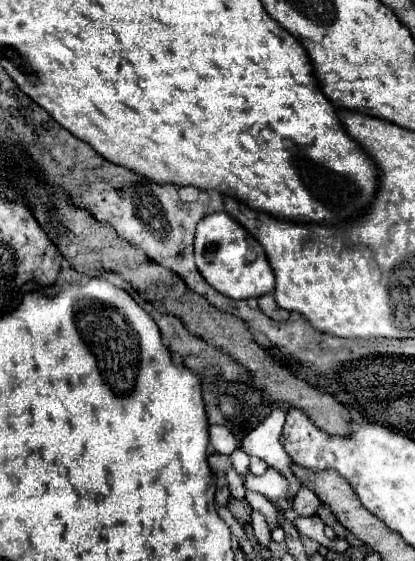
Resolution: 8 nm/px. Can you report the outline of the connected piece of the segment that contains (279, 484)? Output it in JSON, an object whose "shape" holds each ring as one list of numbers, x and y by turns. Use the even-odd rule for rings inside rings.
{"shape":[[266,470,266,474,262,474,262,476,246,474,246,488,262,494,268,500,294,499,293,496,290,496,289,483,286,482,286,478,282,474,278,474,276,470]]}

